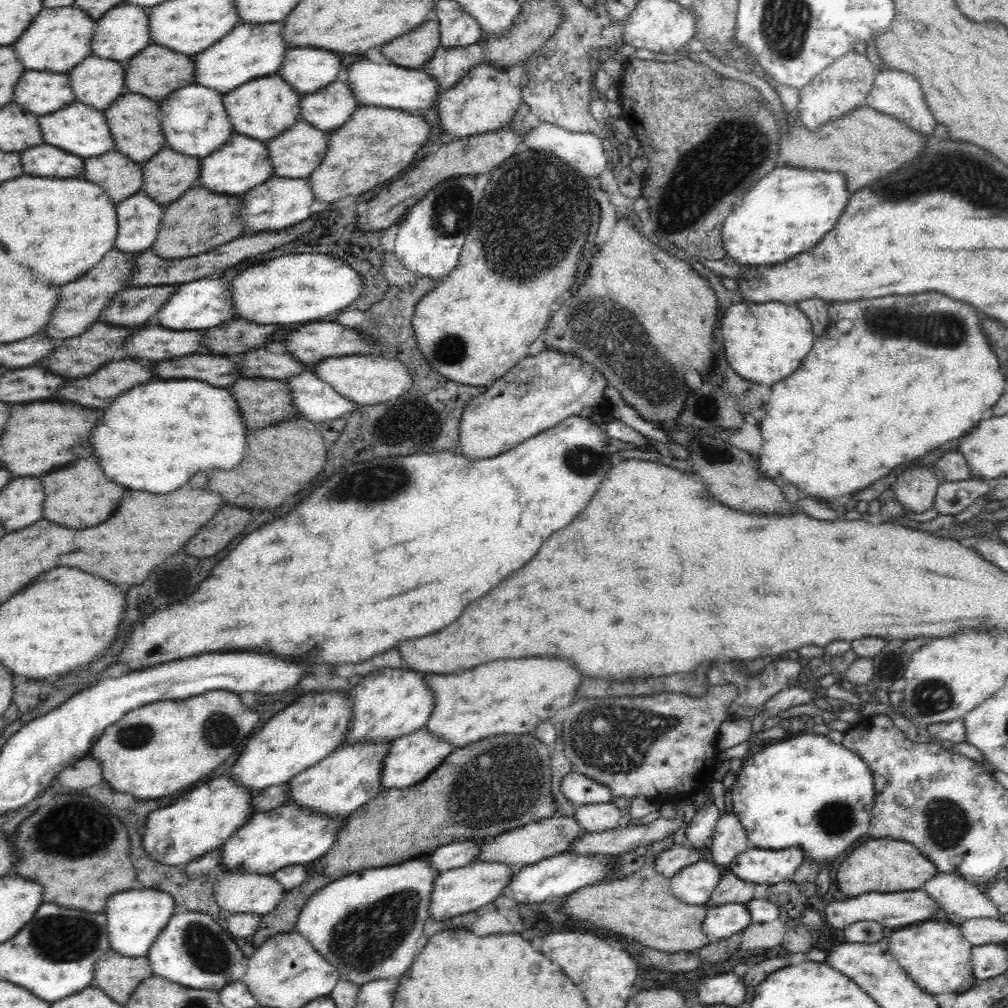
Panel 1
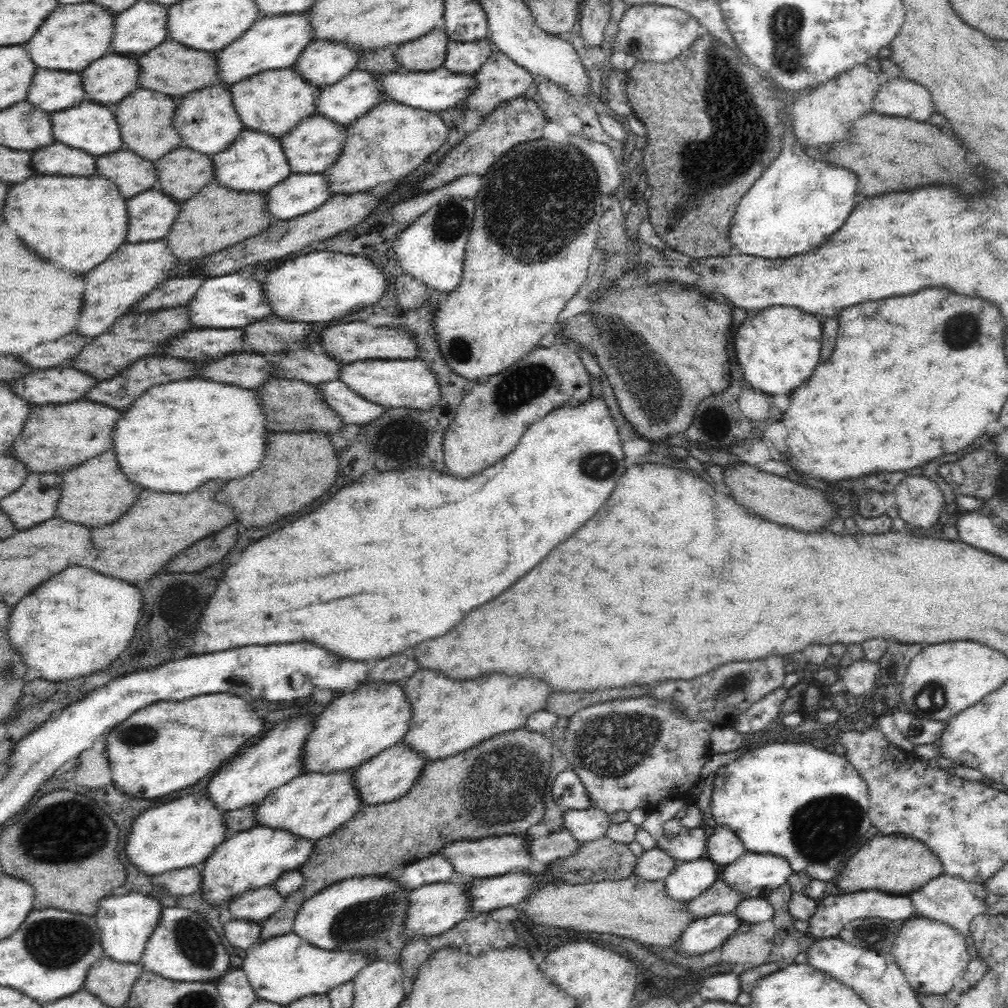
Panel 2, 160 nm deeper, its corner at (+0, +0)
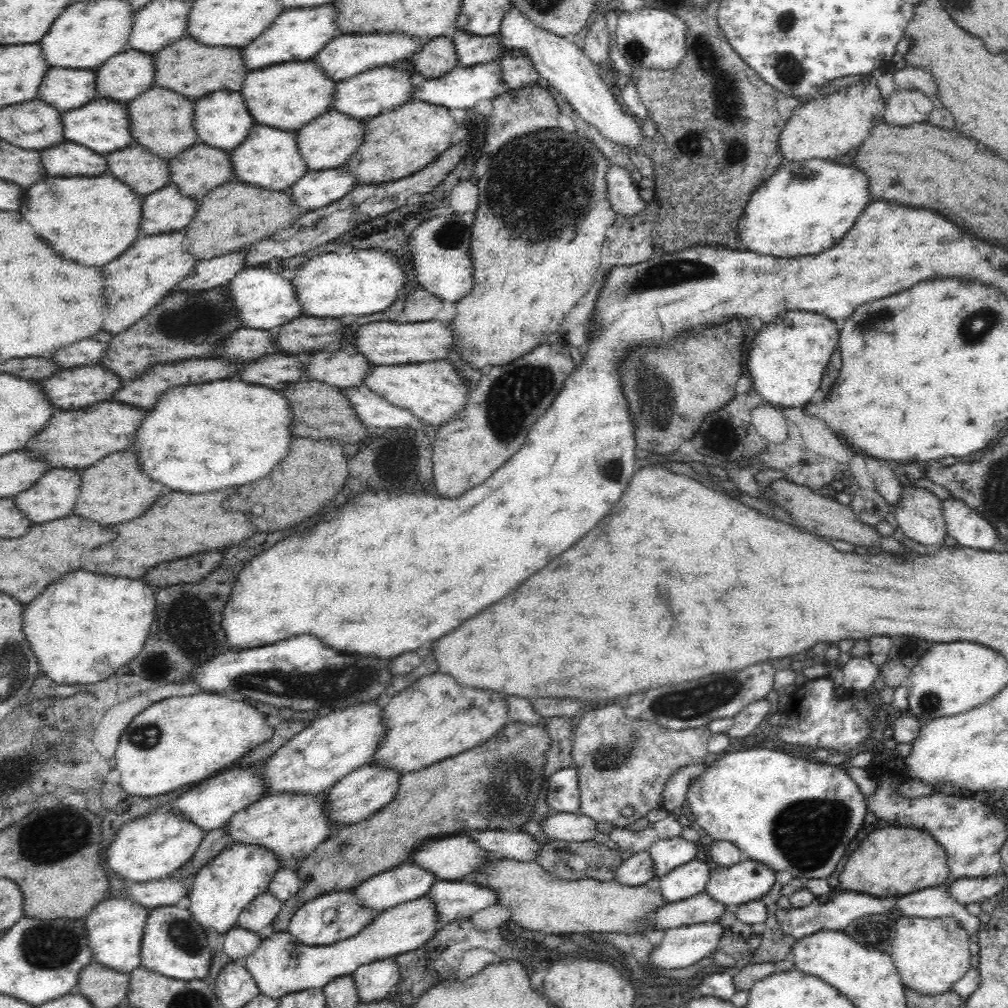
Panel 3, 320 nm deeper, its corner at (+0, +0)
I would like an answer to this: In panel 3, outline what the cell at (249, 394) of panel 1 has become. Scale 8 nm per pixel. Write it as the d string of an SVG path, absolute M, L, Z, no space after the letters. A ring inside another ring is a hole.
M311 379L298 381L295 385L283 390L283 395L288 399L292 408L293 423L292 434L296 437L308 437L311 439L336 439L342 445L358 444L360 440L368 438L368 432L374 432L372 428L366 427L362 422L352 403L336 386Z

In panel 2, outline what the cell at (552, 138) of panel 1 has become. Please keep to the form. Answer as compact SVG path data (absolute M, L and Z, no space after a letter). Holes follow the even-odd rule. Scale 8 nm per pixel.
M594 141L575 146L590 162L593 162L601 192L608 196L615 196L618 187L623 184L624 165L616 160L612 149L608 145Z

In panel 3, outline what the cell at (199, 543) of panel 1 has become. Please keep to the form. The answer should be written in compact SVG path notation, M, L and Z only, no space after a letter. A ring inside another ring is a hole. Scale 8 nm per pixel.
M222 550L196 554L184 560L162 562L146 574L146 580L162 588L174 584L194 584L196 580L206 578L214 568L218 568L220 562L222 562Z

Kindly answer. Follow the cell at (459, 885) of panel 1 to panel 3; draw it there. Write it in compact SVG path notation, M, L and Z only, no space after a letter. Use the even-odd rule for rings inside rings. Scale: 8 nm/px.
M419 897L417 900L400 904L392 910L376 916L358 934L331 946L305 946L296 941L288 931L276 931L263 940L258 949L244 960L244 965L251 972L260 993L278 999L290 992L300 990L323 989L326 982L344 974L352 974L358 966L376 960L408 953L421 948L432 939L436 926L436 906Z

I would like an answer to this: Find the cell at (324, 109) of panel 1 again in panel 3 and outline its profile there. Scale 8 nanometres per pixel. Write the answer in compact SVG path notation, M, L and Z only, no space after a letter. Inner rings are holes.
M394 66L380 67L358 73L352 78L338 81L335 86L333 109L347 114L352 118L367 120L382 113L396 110L404 103L414 100L413 94L417 86L410 83L410 76L406 70Z

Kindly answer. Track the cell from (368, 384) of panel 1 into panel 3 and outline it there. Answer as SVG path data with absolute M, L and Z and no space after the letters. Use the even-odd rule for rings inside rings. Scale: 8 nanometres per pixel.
M450 359L432 362L374 367L366 377L365 385L375 390L384 400L396 404L423 420L426 425L440 428L464 412L469 394L469 384L459 375Z

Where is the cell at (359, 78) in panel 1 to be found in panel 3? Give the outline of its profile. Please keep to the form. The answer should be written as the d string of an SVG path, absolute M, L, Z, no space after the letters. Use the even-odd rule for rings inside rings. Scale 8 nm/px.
M500 60L486 62L472 67L456 67L442 78L427 79L426 82L418 85L413 94L414 100L429 102L438 106L445 106L452 109L471 109L478 102L483 100L493 100L500 94L510 90L503 81L503 70Z

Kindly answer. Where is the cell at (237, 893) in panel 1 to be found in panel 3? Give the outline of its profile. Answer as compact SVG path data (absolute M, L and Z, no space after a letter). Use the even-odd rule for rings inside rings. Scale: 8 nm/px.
M260 894L251 904L246 906L246 910L240 914L236 926L260 932L262 928L270 926L280 913L283 903L272 894Z

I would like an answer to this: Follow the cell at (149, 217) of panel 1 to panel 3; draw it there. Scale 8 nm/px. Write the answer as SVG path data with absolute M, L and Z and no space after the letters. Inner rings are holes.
M176 184L155 190L144 200L141 232L148 235L184 230L196 216L196 202L180 194Z

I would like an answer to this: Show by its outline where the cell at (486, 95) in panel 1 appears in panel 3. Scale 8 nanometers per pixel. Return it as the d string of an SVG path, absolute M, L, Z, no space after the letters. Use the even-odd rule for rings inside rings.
M522 49L505 50L499 60L503 70L503 81L511 90L537 83L541 77L528 55L522 53Z

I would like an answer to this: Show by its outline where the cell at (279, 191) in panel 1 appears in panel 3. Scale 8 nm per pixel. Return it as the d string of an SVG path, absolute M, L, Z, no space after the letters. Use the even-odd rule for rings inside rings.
M342 167L308 171L292 185L292 200L308 211L324 208L344 198L356 186L356 178Z

